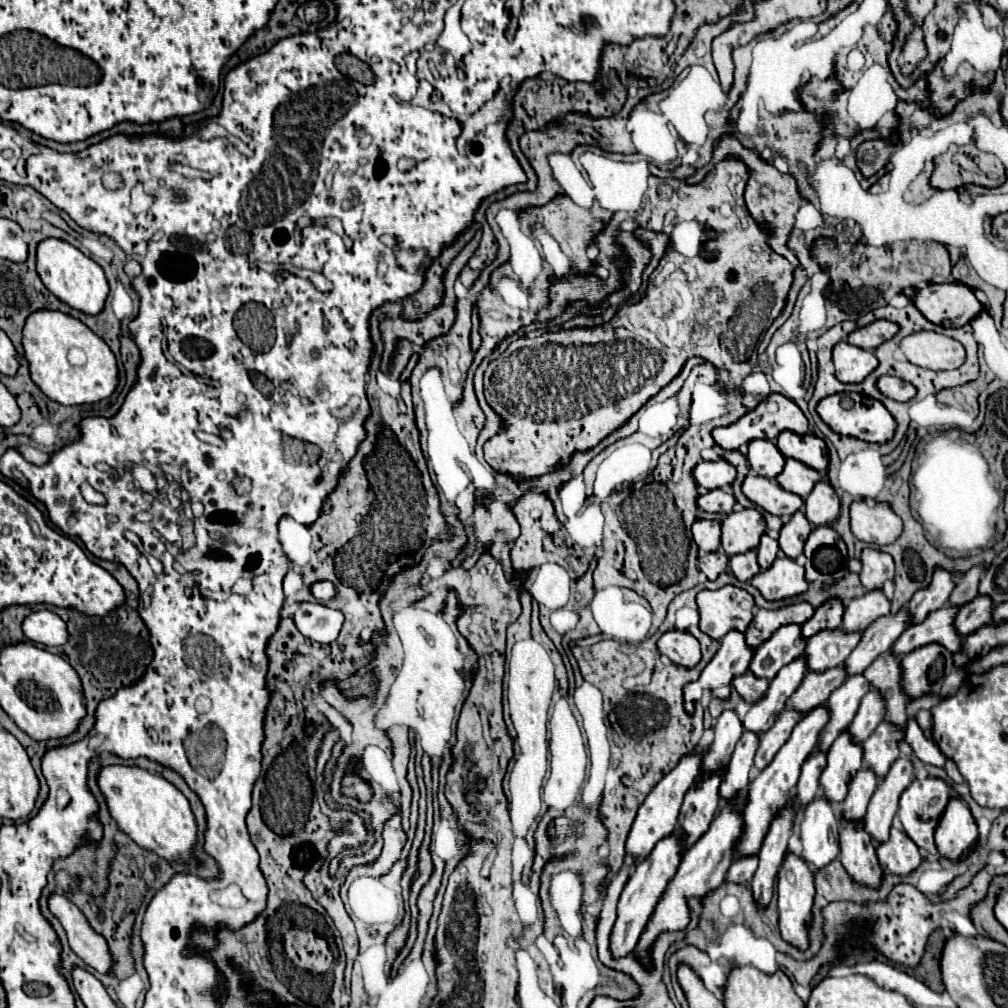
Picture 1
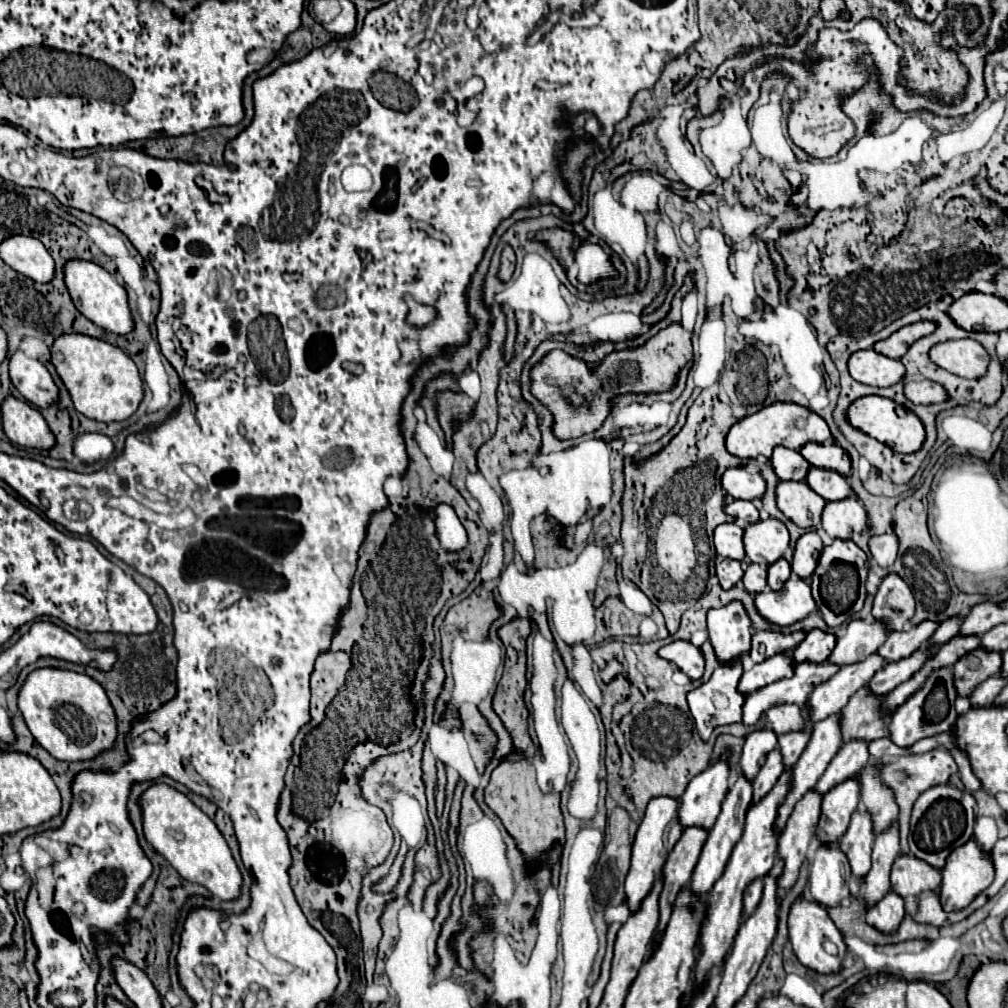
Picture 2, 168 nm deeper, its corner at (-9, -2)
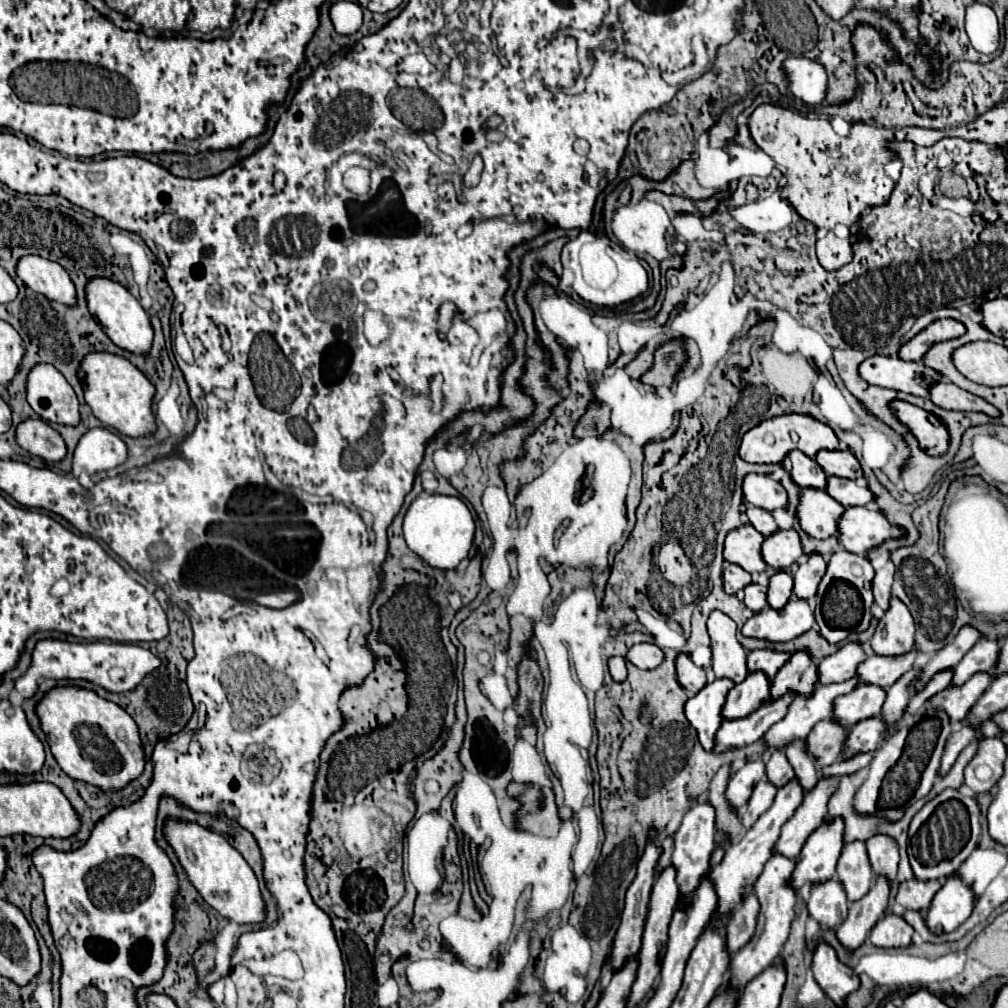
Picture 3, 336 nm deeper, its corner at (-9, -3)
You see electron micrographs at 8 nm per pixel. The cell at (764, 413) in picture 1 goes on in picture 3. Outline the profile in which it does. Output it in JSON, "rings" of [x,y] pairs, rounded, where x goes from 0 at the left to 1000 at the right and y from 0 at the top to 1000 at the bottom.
{"rings":[[[781,410],[781,412],[771,412],[767,416],[759,416],[747,426],[743,426],[733,441],[733,453],[743,459],[775,459],[777,453],[785,445],[793,445],[799,451],[807,453],[814,445],[830,445],[830,436],[828,430],[824,428],[822,422],[811,418],[809,414],[803,412],[793,412],[793,410]]]}

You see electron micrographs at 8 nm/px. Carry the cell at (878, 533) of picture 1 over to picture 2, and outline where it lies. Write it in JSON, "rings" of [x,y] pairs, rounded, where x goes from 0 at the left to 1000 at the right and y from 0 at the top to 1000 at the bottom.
{"rings":[[[886,526],[874,530],[874,532],[866,532],[862,536],[862,544],[864,544],[864,550],[868,554],[868,558],[874,562],[874,563],[882,563],[888,554],[890,554],[890,532]]]}

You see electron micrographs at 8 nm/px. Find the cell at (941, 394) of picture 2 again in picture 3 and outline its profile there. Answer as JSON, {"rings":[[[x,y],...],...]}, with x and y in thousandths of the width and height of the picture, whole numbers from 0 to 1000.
{"rings":[[[926,380],[922,384],[922,396],[932,402],[934,406],[949,406],[949,408],[975,408],[983,414],[989,414],[991,408],[983,404],[979,398],[975,398],[969,392],[963,392],[961,388],[951,386],[945,380]]]}

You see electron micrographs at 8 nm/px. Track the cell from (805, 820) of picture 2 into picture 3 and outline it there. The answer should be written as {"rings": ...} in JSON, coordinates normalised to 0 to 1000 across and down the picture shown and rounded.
{"rings":[[[767,848],[761,854],[759,864],[749,874],[749,886],[751,886],[753,896],[755,896],[751,924],[745,930],[745,934],[729,949],[725,949],[725,957],[723,957],[723,973],[731,981],[737,981],[739,975],[743,975],[749,967],[753,967],[775,945],[775,939],[783,928],[783,918],[789,910],[789,900],[791,900],[791,884],[785,878],[789,858],[791,858],[791,850],[783,852],[777,848]]]}

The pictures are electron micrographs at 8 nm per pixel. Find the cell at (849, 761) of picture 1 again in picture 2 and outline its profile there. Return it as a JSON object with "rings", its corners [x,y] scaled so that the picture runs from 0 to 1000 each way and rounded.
{"rings":[[[848,772],[838,774],[836,778],[822,784],[816,790],[814,808],[813,808],[813,835],[814,839],[826,839],[838,827],[844,808],[852,798],[852,776]]]}

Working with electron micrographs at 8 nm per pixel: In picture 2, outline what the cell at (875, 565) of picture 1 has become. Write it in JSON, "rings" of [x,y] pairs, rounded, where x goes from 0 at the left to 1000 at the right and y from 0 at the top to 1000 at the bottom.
{"rings":[[[880,569],[870,585],[866,613],[878,617],[880,627],[896,625],[908,609],[908,595],[902,581],[890,571]]]}

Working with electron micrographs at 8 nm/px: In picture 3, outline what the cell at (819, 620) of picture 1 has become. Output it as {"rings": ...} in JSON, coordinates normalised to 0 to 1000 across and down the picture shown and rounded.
{"rings":[[[795,644],[789,646],[783,658],[779,658],[769,670],[765,691],[771,693],[771,689],[777,689],[779,686],[791,686],[795,689],[803,689],[807,688],[809,678],[811,678],[811,658],[807,656],[801,644]]]}

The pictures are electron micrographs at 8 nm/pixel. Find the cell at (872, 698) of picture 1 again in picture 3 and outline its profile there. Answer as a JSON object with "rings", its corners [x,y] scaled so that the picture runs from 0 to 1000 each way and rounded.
{"rings":[[[814,769],[811,779],[801,785],[799,793],[791,801],[789,809],[777,818],[775,830],[771,834],[769,846],[779,850],[791,850],[795,846],[795,840],[799,832],[814,818],[814,814],[820,809],[820,797],[824,789],[830,785],[832,773]]]}

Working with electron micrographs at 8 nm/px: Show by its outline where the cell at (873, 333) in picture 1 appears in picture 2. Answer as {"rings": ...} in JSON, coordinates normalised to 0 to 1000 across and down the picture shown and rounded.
{"rings":[[[920,317],[896,323],[888,331],[884,331],[880,337],[870,339],[868,349],[876,351],[876,353],[882,353],[886,357],[892,357],[906,339],[910,339],[916,333],[922,333],[928,325],[930,325],[930,319],[920,319]]]}

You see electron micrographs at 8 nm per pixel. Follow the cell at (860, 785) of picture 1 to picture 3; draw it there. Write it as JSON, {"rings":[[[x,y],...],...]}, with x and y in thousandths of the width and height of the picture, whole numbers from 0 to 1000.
{"rings":[[[844,834],[836,840],[830,856],[830,870],[834,872],[842,894],[850,894],[862,884],[866,874],[866,860],[862,856],[856,834]]]}

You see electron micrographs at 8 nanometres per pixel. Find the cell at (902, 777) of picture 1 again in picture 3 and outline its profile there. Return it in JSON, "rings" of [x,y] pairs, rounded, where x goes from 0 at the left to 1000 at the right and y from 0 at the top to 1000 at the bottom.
{"rings":[[[868,868],[862,886],[842,898],[842,908],[830,922],[830,930],[840,941],[852,939],[860,932],[866,918],[878,906],[884,884],[882,876],[884,874],[878,868]]]}

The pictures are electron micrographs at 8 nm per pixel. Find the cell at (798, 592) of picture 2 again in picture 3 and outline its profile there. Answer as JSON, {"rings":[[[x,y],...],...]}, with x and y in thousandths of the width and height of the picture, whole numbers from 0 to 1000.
{"rings":[[[787,590],[777,604],[765,604],[761,600],[757,606],[743,612],[737,620],[737,630],[761,636],[785,636],[807,622],[809,610],[803,598]]]}

